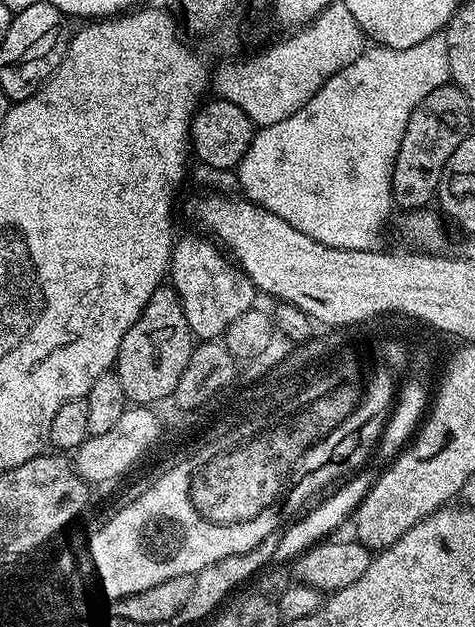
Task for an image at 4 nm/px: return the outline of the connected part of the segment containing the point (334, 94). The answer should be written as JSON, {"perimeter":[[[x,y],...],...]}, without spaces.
{"perimeter":[[[440,33],[433,37],[425,37],[425,41],[412,45],[410,49],[389,49],[382,45],[368,46],[355,61],[345,65],[339,72],[335,72],[316,91],[316,95],[309,98],[305,106],[293,113],[291,117],[280,121],[275,125],[260,127],[255,132],[253,141],[240,161],[237,168],[239,183],[243,186],[242,194],[259,207],[269,209],[269,213],[277,213],[281,221],[289,221],[293,229],[301,229],[313,241],[321,241],[321,245],[329,245],[333,249],[349,249],[350,251],[374,251],[380,246],[379,230],[387,219],[387,214],[393,208],[393,196],[391,193],[391,178],[393,177],[393,165],[397,161],[397,149],[401,149],[401,137],[405,137],[405,125],[409,125],[409,117],[413,117],[413,109],[433,93],[433,89],[448,86],[451,79],[449,69],[449,45],[446,34]]]}

